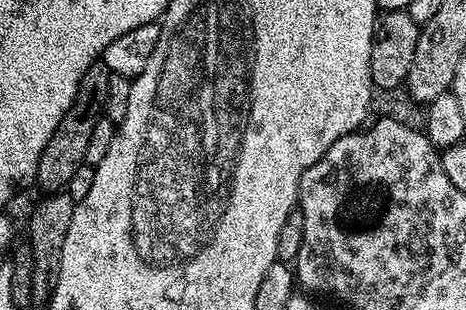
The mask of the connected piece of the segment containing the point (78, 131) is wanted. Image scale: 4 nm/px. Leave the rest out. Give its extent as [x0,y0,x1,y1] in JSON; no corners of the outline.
[35,61,110,192]

